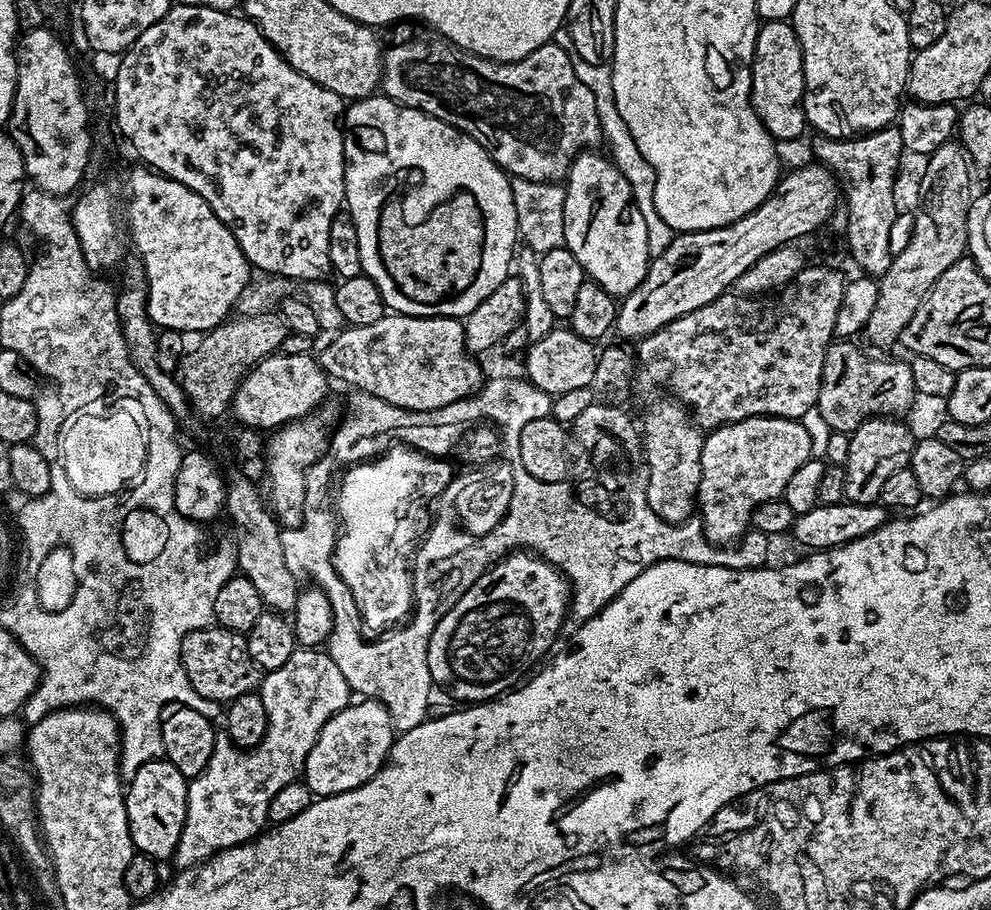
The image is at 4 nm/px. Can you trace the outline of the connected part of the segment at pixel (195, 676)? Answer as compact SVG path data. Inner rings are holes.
M219 626L194 630L186 634L186 638L182 638L180 661L187 677L190 678L191 686L194 686L194 690L198 690L198 694L202 694L202 698L207 700L227 702L234 698L242 698L242 694L250 694L261 687L262 669L254 662L254 658L250 658L248 637L242 632L231 632Z

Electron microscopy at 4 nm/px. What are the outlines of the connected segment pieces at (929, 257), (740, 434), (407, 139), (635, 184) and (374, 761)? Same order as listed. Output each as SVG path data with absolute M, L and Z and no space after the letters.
M949 142L938 146L938 150L934 150L931 156L923 161L924 173L920 176L920 201L914 207L914 230L910 234L910 242L906 242L906 250L895 253L890 262L890 266L886 270L884 276L879 277L878 280L878 303L874 305L874 314L870 314L870 322L866 322L863 335L868 336L868 340L873 344L871 347L876 350L884 350L880 348L888 348L893 343L894 345L899 341L900 335L906 330L906 326L910 322L910 318L914 318L914 314L918 310L918 306L922 306L922 302L930 294L930 290L934 286L934 282L938 282L938 278L942 278L942 274L946 270L950 270L950 266L954 266L954 262L958 262L965 255L968 246L968 211L972 205L972 197L974 195L974 177L970 171L970 161L968 153L964 151L959 143Z
M751 416L745 420L739 420L733 424L724 424L720 428L711 429L704 437L704 445L702 446L702 482L700 483L700 494L698 497L698 520L704 523L703 539L710 544L717 546L728 546L733 542L739 541L744 533L749 531L752 523L752 515L758 506L762 506L762 502L770 502L771 500L779 500L783 497L786 490L786 482L790 482L791 476L797 472L798 466L802 466L807 460L813 459L811 454L811 440L806 432L806 428L801 424L800 420L787 420L781 416Z
M383 94L364 96L361 100L349 103L346 108L346 135L344 138L344 199L347 215L352 217L358 230L358 250L362 253L364 263L363 275L369 276L378 286L384 299L385 309L396 314L443 314L453 318L463 318L482 302L482 298L490 298L498 286L510 274L514 264L514 253L518 248L516 230L516 211L514 210L514 194L512 180L508 173L502 171L486 154L474 138L470 138L462 130L434 118L417 108L407 108L404 104L392 100Z
M566 30L557 32L554 42L558 46L562 46L562 50L566 50L582 86L586 86L586 90L590 90L590 94L594 94L594 106L600 123L600 134L603 141L606 144L608 142L607 155L622 174L622 178L626 178L626 182L630 182L634 202L642 214L642 219L646 222L646 242L649 253L655 254L666 250L670 239L670 229L666 226L666 222L662 222L662 214L658 214L658 210L654 206L654 182L656 181L654 166L650 166L650 162L646 162L646 158L642 158L642 150L638 150L638 142L634 142L634 134L630 134L626 122L622 122L622 114L618 114L618 106L614 102L611 67L608 64L585 62L578 54L578 50L574 50L574 42L570 42L570 34Z
M367 698L349 703L329 718L306 758L302 779L313 797L333 796L362 786L383 768L392 748L394 729L384 705Z

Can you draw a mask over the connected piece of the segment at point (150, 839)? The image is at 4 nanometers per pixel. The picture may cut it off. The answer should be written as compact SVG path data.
M169 760L146 762L134 774L126 788L124 805L128 811L128 825L132 835L132 847L137 853L150 856L157 862L175 857L178 838L188 813L189 781Z

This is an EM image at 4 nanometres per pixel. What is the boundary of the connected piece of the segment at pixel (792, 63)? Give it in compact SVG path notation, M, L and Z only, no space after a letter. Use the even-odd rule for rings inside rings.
M766 20L758 30L752 59L752 108L777 142L796 140L806 132L802 46L788 20Z

